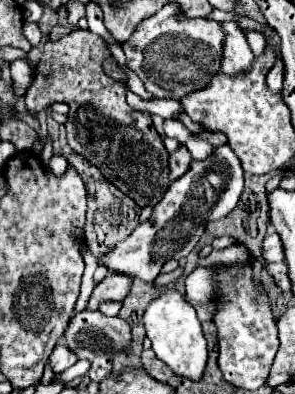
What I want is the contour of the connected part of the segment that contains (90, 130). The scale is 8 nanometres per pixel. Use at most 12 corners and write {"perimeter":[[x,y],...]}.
{"perimeter":[[104,39],[46,41],[26,93],[70,105],[68,145],[140,207],[170,185],[150,113],[102,71]]}

